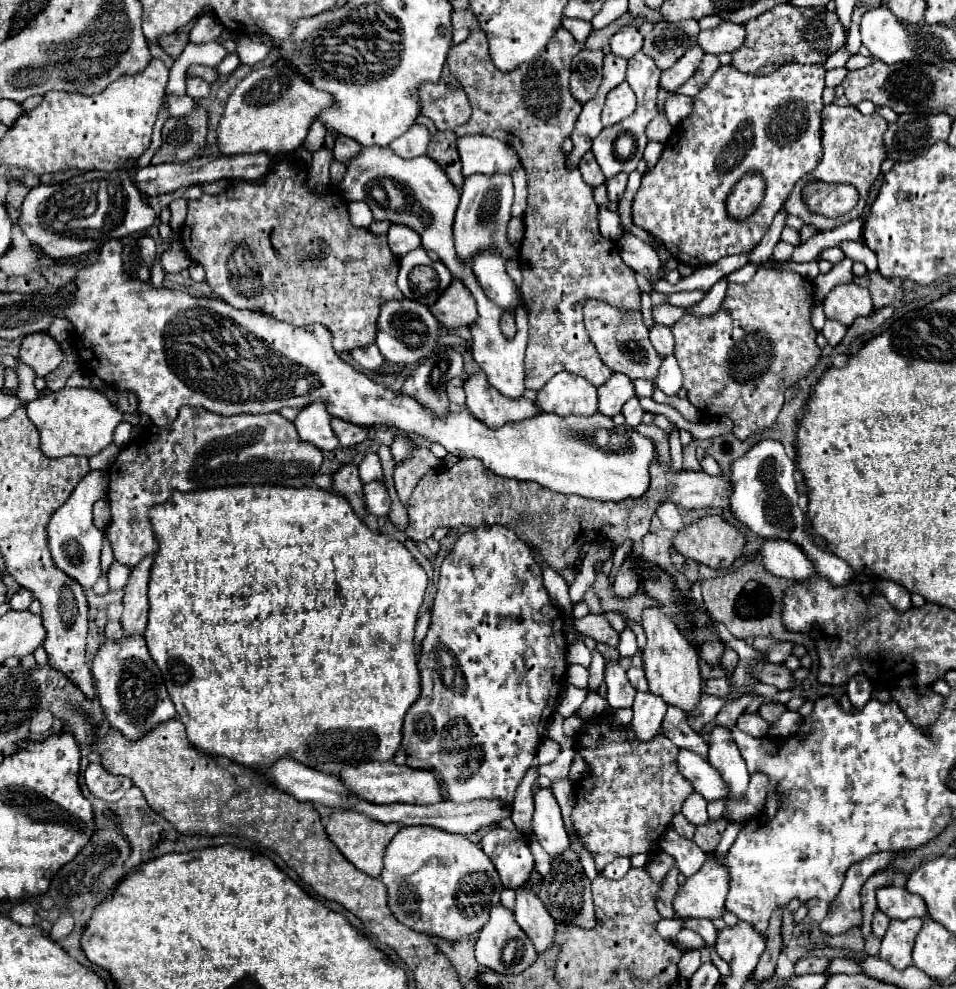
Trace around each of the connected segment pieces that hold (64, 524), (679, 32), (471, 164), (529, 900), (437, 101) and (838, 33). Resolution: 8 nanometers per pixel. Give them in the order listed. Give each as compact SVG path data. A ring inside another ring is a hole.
M90 470L74 488L70 498L52 514L46 526L48 546L54 564L70 578L74 578L84 590L90 590L100 578L100 550L104 532L100 532L92 522L92 506L96 500L106 498L106 492L108 492L108 476L102 470Z
M696 20L660 22L644 38L642 52L650 56L660 70L668 70L692 44L696 44L700 26Z
M482 134L458 138L458 154L462 160L464 178L474 172L512 172L520 164L518 154L510 148L510 144Z
M518 888L516 890L514 916L516 916L518 926L532 940L538 954L546 952L552 946L556 922L546 912L546 908L544 908L542 900L538 900L538 896L528 892L526 888Z
M448 70L442 72L438 82L422 82L418 86L418 100L420 114L428 116L442 132L454 130L472 114L472 106L464 88Z
M780 4L758 16L758 20L750 20L744 28L746 44L742 44L738 52L732 52L732 64L746 74L756 74L758 68L768 64L824 64L826 58L846 42L846 32L838 16L826 8L794 8L792 4Z

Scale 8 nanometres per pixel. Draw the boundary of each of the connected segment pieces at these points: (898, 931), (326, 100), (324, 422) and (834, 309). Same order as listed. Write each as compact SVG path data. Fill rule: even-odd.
M908 918L908 920L892 920L886 936L882 938L880 958L894 964L894 968L908 968L912 964L912 946L916 934L920 932L924 920Z
M284 64L252 70L236 86L236 92L232 92L232 96L228 98L228 104L220 118L216 130L220 154L290 154L302 144L318 112L322 112L322 108L328 108L332 102L334 100L328 92L316 90L310 82L306 82Z
M312 402L302 408L294 420L294 426L302 442L308 442L326 452L338 448L338 440L330 428L330 414L326 412L326 404Z
M854 282L836 286L822 302L824 314L830 320L838 320L850 326L858 316L870 316L874 312L870 292Z

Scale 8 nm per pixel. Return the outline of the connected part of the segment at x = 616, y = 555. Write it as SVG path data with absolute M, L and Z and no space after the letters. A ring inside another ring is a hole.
M626 540L623 542L613 553L613 567L612 572L610 572L610 580L614 580L624 558L628 554L628 552L633 548L634 542L632 540Z

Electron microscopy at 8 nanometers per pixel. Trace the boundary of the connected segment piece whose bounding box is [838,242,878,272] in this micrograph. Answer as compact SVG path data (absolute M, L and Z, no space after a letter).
M840 242L840 244L838 244L838 248L840 248L848 258L852 258L852 260L856 260L856 262L866 264L868 272L878 270L876 256L874 256L874 252L870 252L870 248L866 248L866 244L864 244L864 242Z

